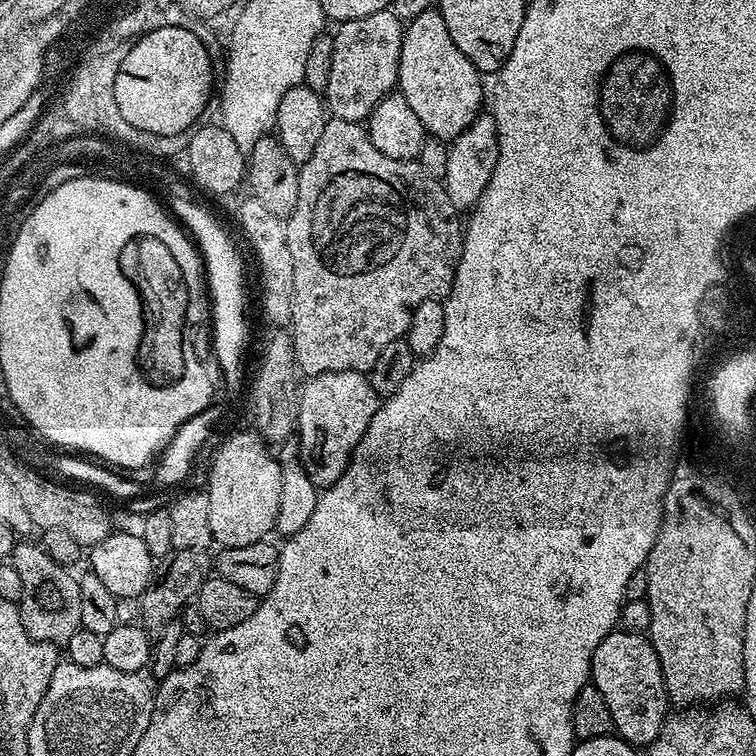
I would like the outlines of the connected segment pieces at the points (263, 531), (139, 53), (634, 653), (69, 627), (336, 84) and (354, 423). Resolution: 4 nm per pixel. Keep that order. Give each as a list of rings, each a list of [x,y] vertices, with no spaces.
[[[255,430],[234,433],[213,454],[208,468],[206,495],[213,541],[224,548],[237,548],[265,539],[276,526],[278,494],[282,494],[282,478],[280,461],[273,449]]]
[[[178,26],[156,29],[136,40],[114,79],[114,98],[122,118],[130,126],[164,137],[191,129],[211,96],[214,79],[206,46]]]
[[[614,630],[602,638],[598,650],[594,650],[590,683],[602,694],[606,706],[610,706],[615,735],[633,746],[647,746],[658,738],[670,715],[670,701],[658,654],[645,633]]]
[[[17,543],[12,549],[10,562],[22,578],[22,598],[19,602],[22,626],[32,640],[41,640],[57,646],[67,645],[70,634],[78,631],[82,613],[78,602],[79,579],[71,576],[65,565],[59,564],[39,543]]]
[[[385,10],[343,21],[337,28],[340,29],[332,36],[334,59],[330,61],[330,78],[322,96],[335,119],[358,124],[367,121],[374,106],[397,87],[405,25],[391,10]]]
[[[338,370],[328,372],[328,420],[324,420],[324,444],[322,444],[322,466],[316,468],[314,487],[317,490],[331,488],[339,476],[346,470],[352,460],[358,442],[366,434],[366,426],[370,426],[370,418],[374,418],[378,407],[378,398],[374,394],[374,386],[370,386],[367,375],[362,372]]]

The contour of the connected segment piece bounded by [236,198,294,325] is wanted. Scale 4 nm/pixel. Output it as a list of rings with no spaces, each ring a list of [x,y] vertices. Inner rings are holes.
[[[245,198],[236,212],[236,220],[240,223],[240,232],[246,243],[252,247],[256,255],[256,268],[260,271],[260,304],[264,307],[264,316],[272,324],[287,325],[292,318],[292,303],[294,302],[294,266],[290,259],[290,246],[286,246],[285,221],[279,220],[270,210],[262,206],[262,202]]]

